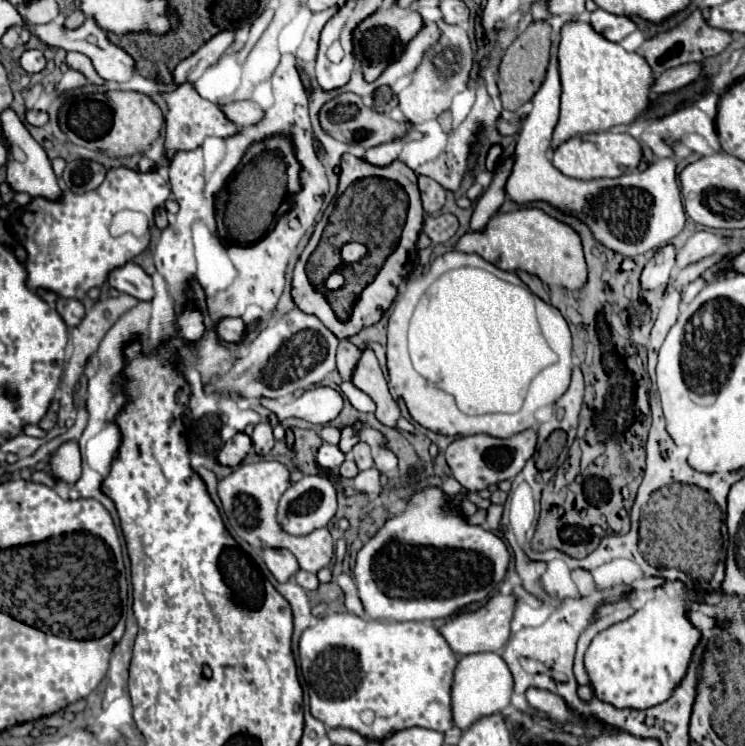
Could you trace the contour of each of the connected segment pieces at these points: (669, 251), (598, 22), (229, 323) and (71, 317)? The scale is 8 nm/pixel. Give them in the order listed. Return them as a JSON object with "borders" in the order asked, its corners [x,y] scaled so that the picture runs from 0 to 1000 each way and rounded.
{"borders":[[[[903,330],[885,332],[860,365],[860,386],[879,389],[879,386],[890,383],[898,375],[903,357],[906,357],[906,332]]],[[[807,11],[793,16],[791,29],[804,46],[809,46],[820,56],[834,56],[836,51],[842,51],[855,38],[844,21],[826,21],[826,19],[807,13]]],[[[297,426],[291,434],[291,450],[305,458],[323,458],[329,450],[329,434],[323,426]]],[[[77,399],[77,418],[82,421],[82,426],[87,429],[87,434],[93,440],[103,437],[114,421],[114,413],[106,402],[98,399]]]]}

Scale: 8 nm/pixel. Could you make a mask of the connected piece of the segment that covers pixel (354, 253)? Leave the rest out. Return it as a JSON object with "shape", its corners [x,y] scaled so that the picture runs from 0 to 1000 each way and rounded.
{"shape":[[[466,324],[460,332],[458,332],[458,343],[460,343],[460,351],[479,351],[485,343],[490,343],[493,332],[490,327],[482,327],[482,324]]]}

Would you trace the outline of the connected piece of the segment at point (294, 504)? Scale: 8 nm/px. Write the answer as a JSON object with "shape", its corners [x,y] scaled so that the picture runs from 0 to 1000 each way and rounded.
{"shape":[[[409,638],[407,643],[391,649],[385,660],[374,668],[372,697],[380,713],[391,718],[412,718],[426,708],[442,705],[452,684],[452,660],[436,638]]]}

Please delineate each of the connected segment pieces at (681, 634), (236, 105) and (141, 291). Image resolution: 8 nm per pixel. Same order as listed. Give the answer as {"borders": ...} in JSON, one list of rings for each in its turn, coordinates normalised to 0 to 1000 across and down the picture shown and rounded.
{"borders":[[[[903,780],[903,788],[903,802],[893,796],[893,788],[882,788],[877,804],[858,815],[847,828],[804,847],[791,863],[785,895],[804,938],[817,941],[826,949],[863,952],[895,938],[917,909],[941,850],[919,828],[919,818],[928,810],[919,786]]],[[[326,134],[326,137],[310,137],[305,142],[297,145],[302,150],[302,155],[315,164],[321,172],[332,172],[337,166],[345,166],[348,161],[353,161],[353,145],[348,145],[342,137],[337,134]]],[[[173,351],[173,354],[162,357],[162,359],[154,359],[149,365],[149,370],[146,370],[146,381],[152,386],[157,386],[160,391],[165,391],[165,394],[181,397],[184,402],[203,405],[205,397],[208,397],[203,370],[179,351]]]]}

